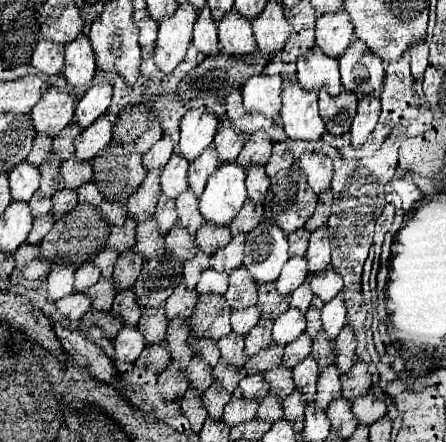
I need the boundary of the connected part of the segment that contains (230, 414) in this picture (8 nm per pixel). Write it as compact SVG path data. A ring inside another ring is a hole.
M232 398L226 406L224 406L224 414L222 420L228 426L236 426L236 424L244 424L246 420L252 420L256 416L258 410L258 402L250 400L250 398Z

